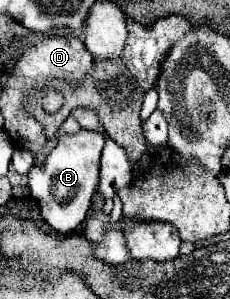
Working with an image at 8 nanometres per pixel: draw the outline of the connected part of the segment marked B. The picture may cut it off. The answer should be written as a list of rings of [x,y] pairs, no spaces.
[[[79,130],[77,134],[65,134],[59,138],[57,146],[45,158],[43,164],[35,164],[29,170],[29,190],[41,206],[41,214],[47,224],[67,234],[75,230],[91,206],[91,198],[99,188],[99,160],[103,150],[103,134],[91,130]]]

